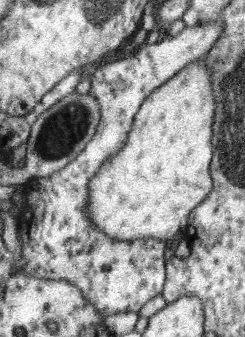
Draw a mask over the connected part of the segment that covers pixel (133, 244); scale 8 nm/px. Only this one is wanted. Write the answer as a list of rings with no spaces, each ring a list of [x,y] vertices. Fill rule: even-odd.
[[[222,20],[203,23],[196,27],[184,27],[176,36],[169,36],[160,42],[144,42],[136,49],[135,54],[124,59],[111,61],[96,70],[91,70],[92,87],[90,94],[98,100],[101,107],[102,119],[97,127],[95,136],[88,142],[84,151],[70,162],[64,169],[57,171],[50,177],[30,179],[26,183],[26,194],[30,217],[19,218],[19,237],[22,241],[24,262],[22,271],[26,276],[48,279],[65,280],[77,286],[84,293],[85,297],[93,302],[101,314],[116,315],[116,313],[140,313],[142,307],[154,299],[156,295],[162,295],[168,277],[166,267],[166,241],[146,238],[136,241],[116,241],[112,236],[106,235],[102,229],[98,229],[92,218],[88,217],[90,182],[100,171],[100,168],[112,159],[129,140],[129,133],[132,131],[135,117],[145,103],[147,98],[161,88],[167,81],[173,79],[186,66],[193,61],[204,58],[214,44],[220,39],[225,31],[225,24]]]

